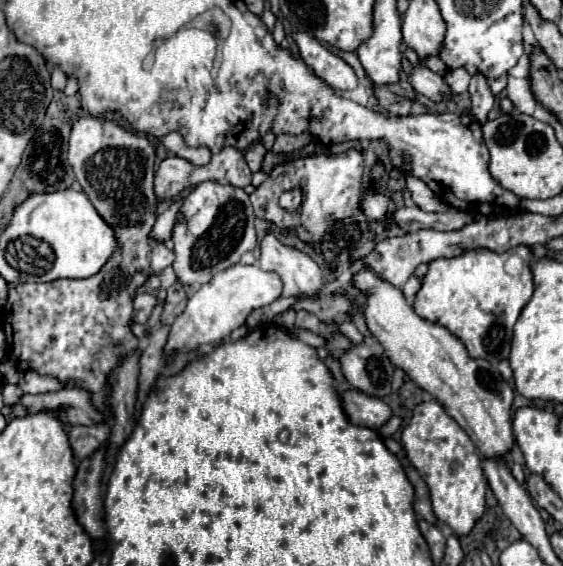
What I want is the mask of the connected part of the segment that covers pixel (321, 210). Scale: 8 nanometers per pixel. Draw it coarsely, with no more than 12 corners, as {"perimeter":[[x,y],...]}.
{"perimeter":[[312,155],[276,165],[250,195],[254,215],[290,227],[278,195],[300,185],[306,239],[360,221],[364,155]]}

